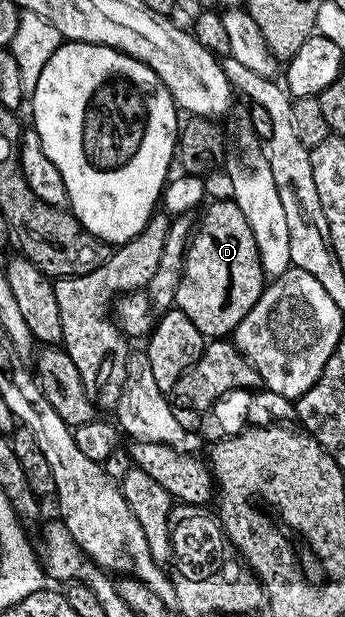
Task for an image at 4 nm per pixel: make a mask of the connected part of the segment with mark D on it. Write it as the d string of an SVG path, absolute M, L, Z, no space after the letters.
M230 197L209 203L205 204L206 212L203 213L202 220L196 223L196 230L186 244L186 260L182 266L182 276L174 294L174 302L177 310L188 313L192 325L196 325L202 335L226 337L236 330L240 321L244 321L248 309L256 305L268 276L263 273L260 265L260 253L256 249L256 237L252 237L252 225L248 225L248 217L240 213L240 205L236 205Z

